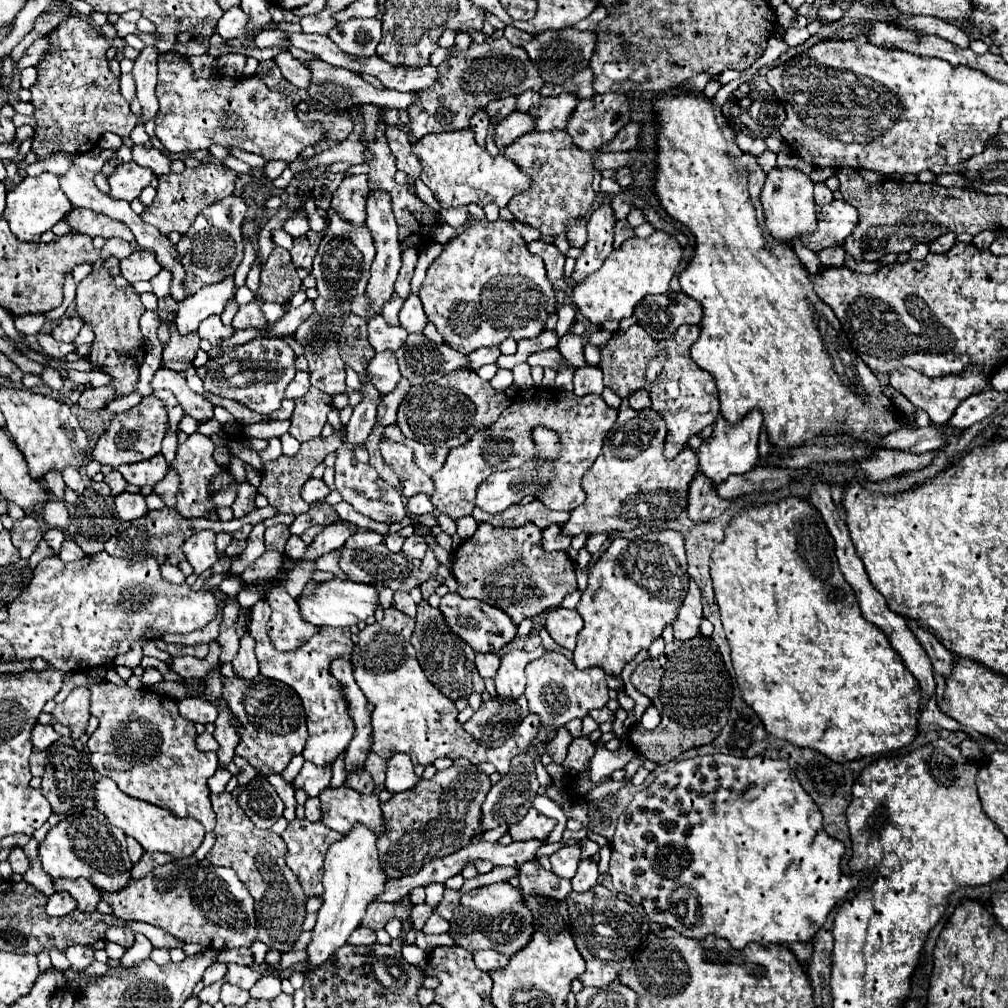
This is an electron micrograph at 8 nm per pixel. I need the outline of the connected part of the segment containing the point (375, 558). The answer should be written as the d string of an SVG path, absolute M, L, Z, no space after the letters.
M385 544L371 546L371 548L365 548L365 550L353 550L353 548L343 546L343 548L339 548L339 554L341 554L339 568L347 574L347 580L371 584L375 588L383 586L383 588L391 588L391 590L403 590L403 592L411 592L413 588L421 586L425 580L435 578L437 576L437 566L439 566L431 548L427 550L419 568L409 566L409 562L401 554L393 554Z

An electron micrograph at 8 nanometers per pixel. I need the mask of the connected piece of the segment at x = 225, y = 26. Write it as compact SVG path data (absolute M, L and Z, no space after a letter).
M239 6L229 8L229 10L221 16L221 20L219 20L219 24L217 24L217 34L219 34L225 42L227 42L227 40L235 40L235 38L239 38L239 36L245 34L245 24L247 24L247 14L245 14Z

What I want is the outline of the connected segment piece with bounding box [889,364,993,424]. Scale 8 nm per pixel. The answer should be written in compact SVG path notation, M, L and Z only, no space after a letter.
M969 364L965 368L965 372L943 376L943 378L929 378L929 376L925 376L921 372L911 370L911 368L895 368L889 374L889 380L891 380L891 386L895 390L899 390L913 406L925 410L935 424L947 424L947 420L953 416L955 408L959 406L959 400L971 396L971 392L979 392L979 390L991 388L991 376L993 374L985 374L983 368Z

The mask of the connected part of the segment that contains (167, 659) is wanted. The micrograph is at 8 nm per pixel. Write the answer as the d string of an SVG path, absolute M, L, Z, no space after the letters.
M147 642L147 644L143 646L143 654L145 654L145 656L151 656L151 658L159 658L159 660L163 660L165 664L171 664L171 656L169 656L167 652L159 650L153 642Z

